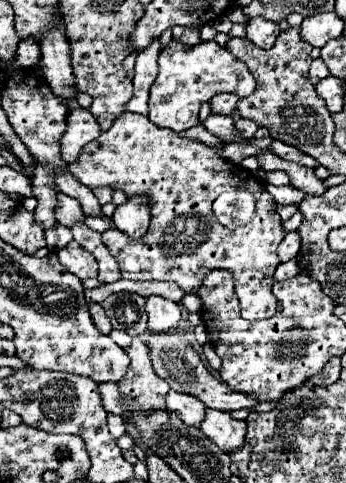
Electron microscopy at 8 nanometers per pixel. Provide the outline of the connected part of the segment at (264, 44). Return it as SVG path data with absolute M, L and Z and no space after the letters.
M251 18L247 22L247 38L263 50L269 50L275 44L279 32L281 32L279 26L265 18Z

